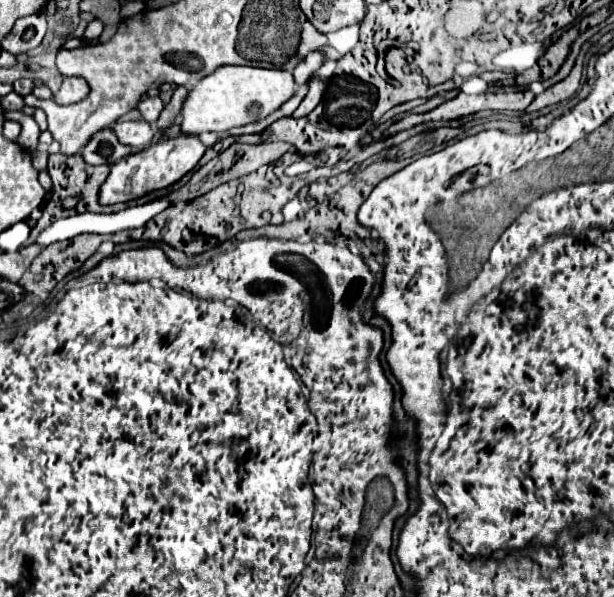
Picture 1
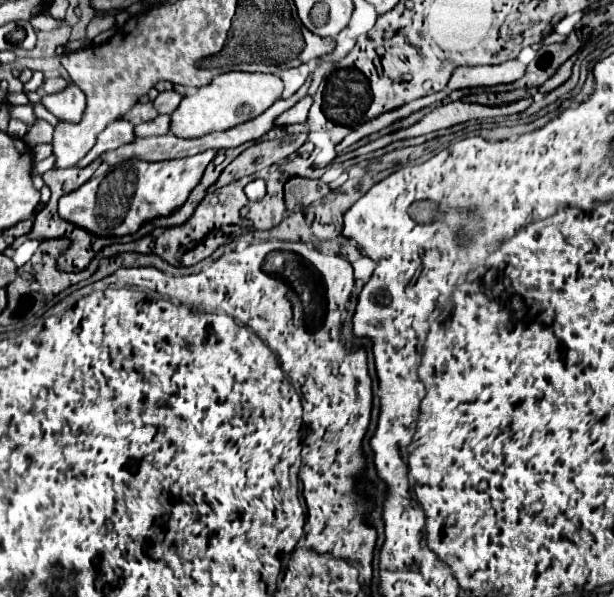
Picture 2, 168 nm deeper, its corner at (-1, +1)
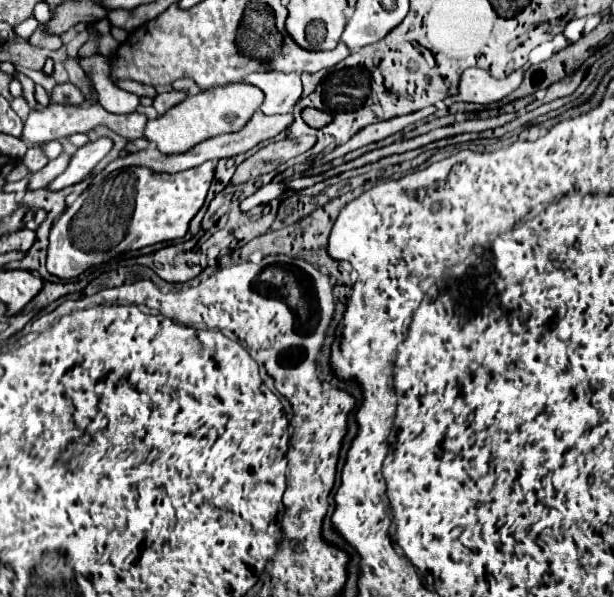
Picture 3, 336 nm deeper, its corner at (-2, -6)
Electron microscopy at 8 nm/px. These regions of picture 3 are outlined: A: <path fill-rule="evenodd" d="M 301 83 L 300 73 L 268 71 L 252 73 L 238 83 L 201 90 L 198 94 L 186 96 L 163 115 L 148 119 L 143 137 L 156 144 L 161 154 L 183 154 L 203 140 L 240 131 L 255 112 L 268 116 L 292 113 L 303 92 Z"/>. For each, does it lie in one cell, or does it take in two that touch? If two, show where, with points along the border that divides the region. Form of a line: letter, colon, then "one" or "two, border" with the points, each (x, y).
A: two, border (242, 80), (244, 83), (250, 83), (262, 91), (263, 98), (258, 108), (259, 110)

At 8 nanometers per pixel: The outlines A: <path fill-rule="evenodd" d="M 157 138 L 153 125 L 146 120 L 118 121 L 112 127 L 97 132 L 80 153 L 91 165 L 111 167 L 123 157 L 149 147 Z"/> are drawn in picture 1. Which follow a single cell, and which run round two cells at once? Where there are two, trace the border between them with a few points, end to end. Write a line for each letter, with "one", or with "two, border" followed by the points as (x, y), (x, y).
A: two, border (112, 127), (113, 135), (122, 143), (132, 147), (142, 146), (144, 148)

